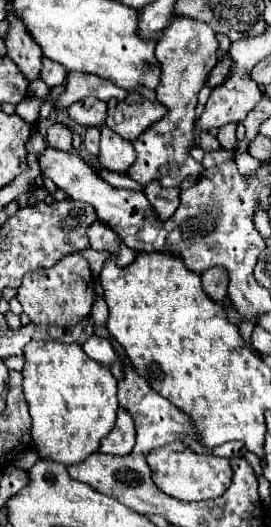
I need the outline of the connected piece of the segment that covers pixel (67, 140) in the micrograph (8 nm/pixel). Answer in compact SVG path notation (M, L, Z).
M60 122L52 124L48 128L48 144L50 148L56 148L56 150L62 150L62 152L70 152L72 150L72 130Z

